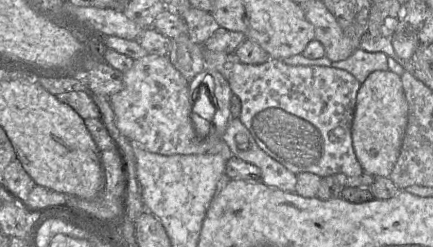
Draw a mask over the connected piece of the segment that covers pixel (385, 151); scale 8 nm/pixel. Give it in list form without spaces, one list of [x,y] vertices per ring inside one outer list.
[[[374,71],[361,84],[352,123],[352,143],[365,173],[389,177],[399,157],[408,123],[408,103],[401,77],[396,73]]]

